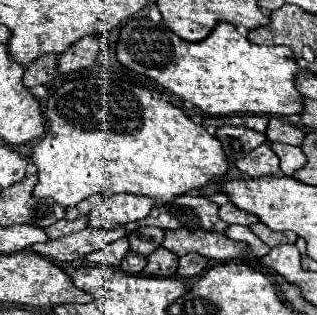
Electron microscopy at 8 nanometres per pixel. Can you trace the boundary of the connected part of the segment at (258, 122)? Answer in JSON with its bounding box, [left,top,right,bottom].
[236,114,269,132]

